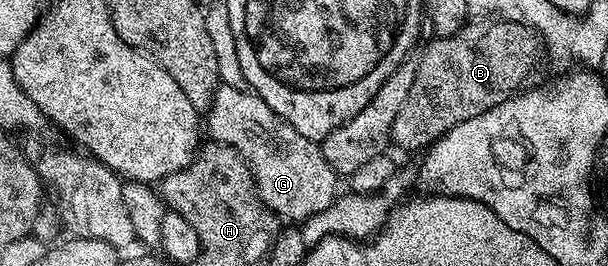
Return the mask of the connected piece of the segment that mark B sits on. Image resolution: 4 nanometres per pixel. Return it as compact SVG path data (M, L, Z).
M489 18L480 22L482 24L466 23L454 36L430 39L425 53L419 56L415 86L411 86L407 102L403 102L403 106L399 106L399 114L395 114L391 137L394 145L398 144L409 152L415 151L416 148L428 149L433 141L449 133L459 122L477 120L492 108L500 109L522 91L520 88L528 82L529 75L536 70L537 63L541 60L543 41L540 35L524 22L509 22L506 23L509 24L506 28L501 25L504 23L494 22Z

